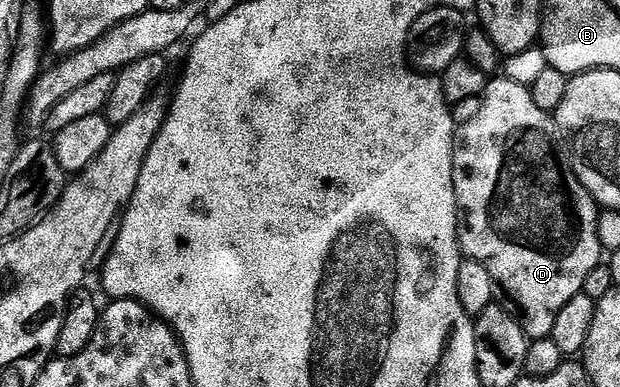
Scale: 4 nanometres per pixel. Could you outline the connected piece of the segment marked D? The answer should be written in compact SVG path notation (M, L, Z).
M505 78L491 79L487 83L486 91L481 97L478 106L478 113L463 128L461 125L456 132L454 193L456 194L456 202L460 213L458 243L463 257L488 266L488 274L492 274L495 285L501 291L503 288L514 299L515 305L513 304L513 307L522 321L522 329L526 331L526 335L531 340L545 340L549 337L552 326L556 326L556 314L560 314L560 310L564 310L564 306L568 306L568 302L572 302L572 298L576 298L576 294L582 291L584 278L588 278L588 274L592 274L592 270L596 270L596 266L603 263L604 249L598 237L600 208L594 197L590 195L589 190L578 181L578 175L574 173L573 167L568 163L564 152L564 157L562 157L562 152L558 149L560 133L553 115L540 110L540 106L536 106L536 102L532 102L532 94L529 88L520 86L520 82L512 82Z

